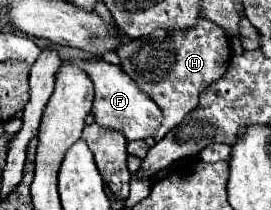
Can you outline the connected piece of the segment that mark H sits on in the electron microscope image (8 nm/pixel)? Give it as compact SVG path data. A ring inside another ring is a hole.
M202 19L188 31L158 29L150 37L132 39L118 49L118 57L122 59L122 69L162 109L164 121L154 135L154 139L160 141L196 107L200 93L226 73L230 63L230 43L218 25Z

